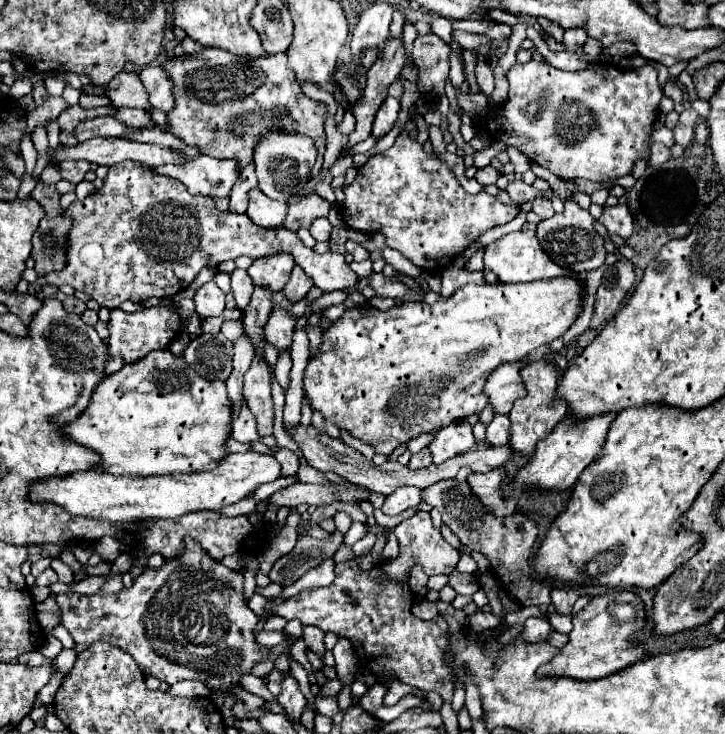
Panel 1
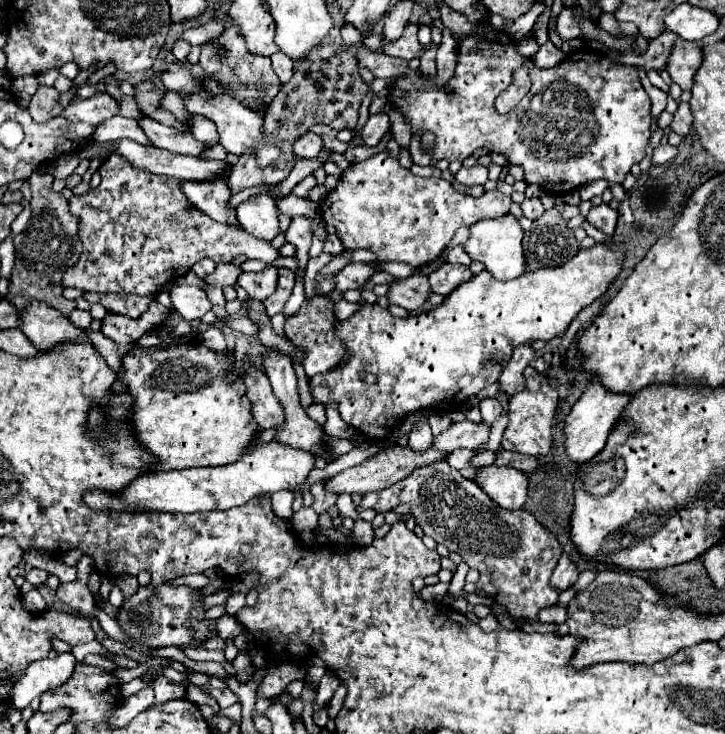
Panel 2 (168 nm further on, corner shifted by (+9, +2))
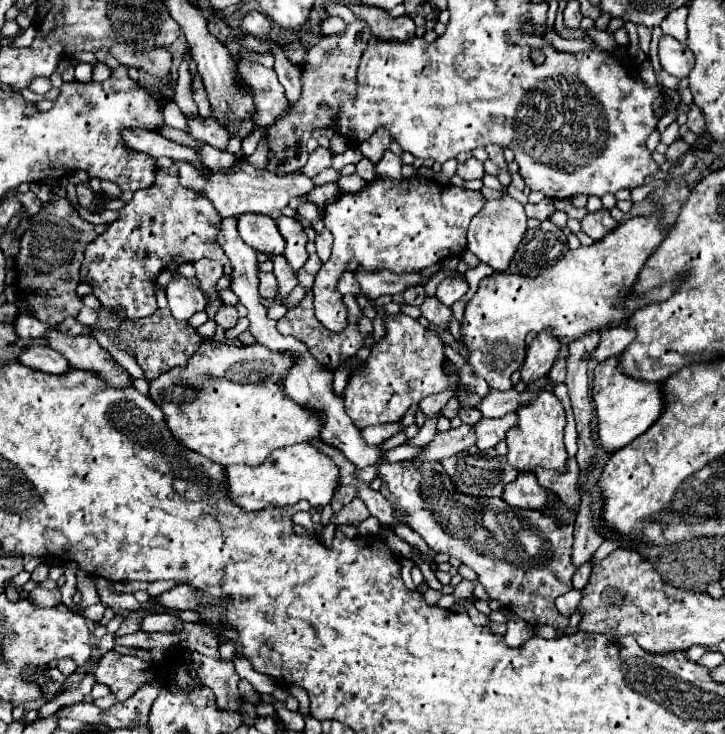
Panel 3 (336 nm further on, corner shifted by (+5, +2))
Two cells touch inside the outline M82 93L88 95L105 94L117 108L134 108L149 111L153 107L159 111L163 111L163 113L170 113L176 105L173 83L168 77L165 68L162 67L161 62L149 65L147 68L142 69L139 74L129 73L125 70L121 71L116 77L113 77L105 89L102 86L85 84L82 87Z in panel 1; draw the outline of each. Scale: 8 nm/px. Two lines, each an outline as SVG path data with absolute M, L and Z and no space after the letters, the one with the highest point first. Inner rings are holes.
M155 62L138 74L153 108L170 113L176 105L174 86L161 62Z
M121 71L104 89L102 86L85 84L82 93L88 95L105 94L117 108L134 108L149 111L152 105L147 90L137 73Z

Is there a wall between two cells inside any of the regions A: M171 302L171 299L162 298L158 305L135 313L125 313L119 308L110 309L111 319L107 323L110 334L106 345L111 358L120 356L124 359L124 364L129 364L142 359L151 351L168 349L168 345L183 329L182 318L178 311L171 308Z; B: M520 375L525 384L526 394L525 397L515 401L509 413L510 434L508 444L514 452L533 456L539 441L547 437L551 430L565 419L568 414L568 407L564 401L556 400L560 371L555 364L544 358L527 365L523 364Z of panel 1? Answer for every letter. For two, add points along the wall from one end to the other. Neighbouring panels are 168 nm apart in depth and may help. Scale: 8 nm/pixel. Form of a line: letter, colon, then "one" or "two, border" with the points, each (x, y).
A: one
B: one

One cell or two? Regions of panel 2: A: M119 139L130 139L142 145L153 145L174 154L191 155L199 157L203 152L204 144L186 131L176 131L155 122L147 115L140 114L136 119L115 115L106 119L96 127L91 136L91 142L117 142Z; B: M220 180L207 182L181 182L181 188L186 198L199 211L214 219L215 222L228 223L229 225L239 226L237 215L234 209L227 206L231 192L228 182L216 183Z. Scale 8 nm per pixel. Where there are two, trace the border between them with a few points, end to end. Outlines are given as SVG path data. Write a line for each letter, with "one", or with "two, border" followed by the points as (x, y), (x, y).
A: two, border (135, 119), (137, 125), (152, 144)
B: one

